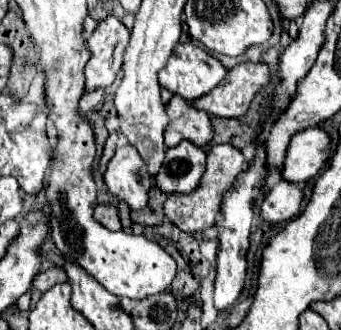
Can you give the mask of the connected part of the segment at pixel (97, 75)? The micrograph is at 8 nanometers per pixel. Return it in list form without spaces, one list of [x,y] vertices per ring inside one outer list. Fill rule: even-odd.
[[[107,16],[99,22],[87,40],[87,46],[91,50],[91,58],[85,66],[87,90],[109,88],[115,82],[115,76],[121,68],[121,54],[125,52],[127,42],[129,30],[119,18]]]

